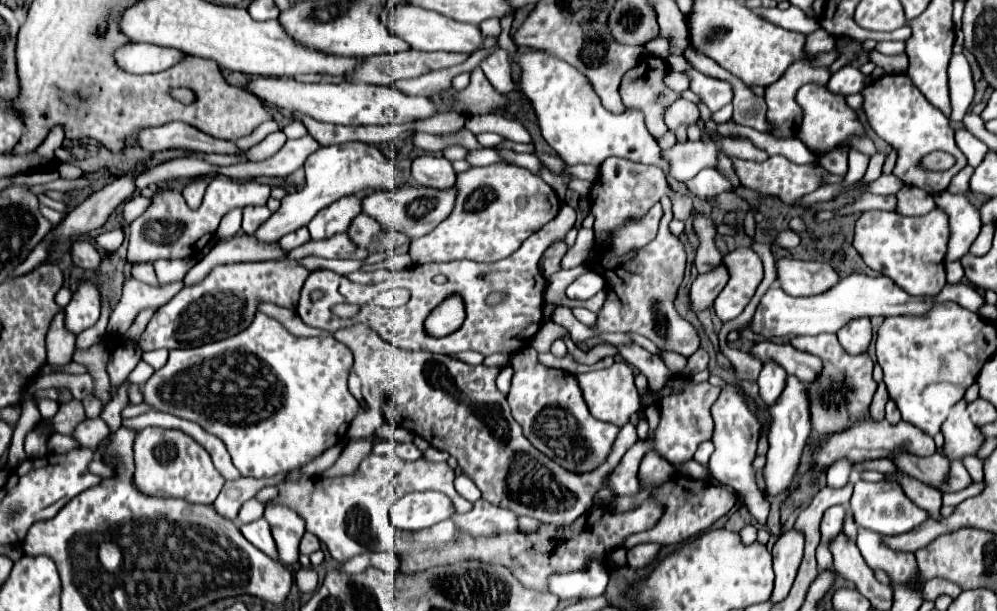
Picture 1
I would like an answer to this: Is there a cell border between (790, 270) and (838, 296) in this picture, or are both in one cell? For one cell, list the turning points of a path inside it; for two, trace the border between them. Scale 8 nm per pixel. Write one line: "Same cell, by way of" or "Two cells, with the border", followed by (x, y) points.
Two cells, with the border (778, 284), (783, 291), (786, 291), (793, 297), (812, 297), (829, 292), (839, 283), (840, 278)

